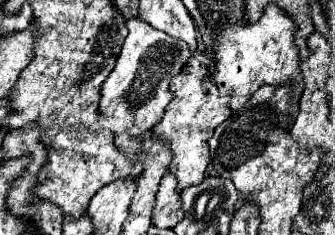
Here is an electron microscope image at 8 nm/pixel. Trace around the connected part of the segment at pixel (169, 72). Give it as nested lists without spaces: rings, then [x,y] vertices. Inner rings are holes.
[[[129,19],[127,23],[129,35],[123,43],[123,49],[115,61],[113,71],[101,85],[101,101],[99,101],[99,123],[103,129],[111,133],[129,133],[131,137],[139,137],[151,129],[163,115],[163,109],[171,101],[169,81],[183,69],[189,61],[191,53],[177,53],[185,49],[185,43],[169,37],[163,31],[153,29],[145,21]]]

